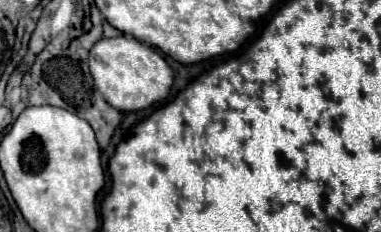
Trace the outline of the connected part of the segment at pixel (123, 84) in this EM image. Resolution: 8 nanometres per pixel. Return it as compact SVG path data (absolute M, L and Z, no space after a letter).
M119 35L113 39L99 39L89 51L89 71L95 87L101 91L105 101L119 111L141 111L157 101L167 99L173 85L173 69L165 57L131 35Z

